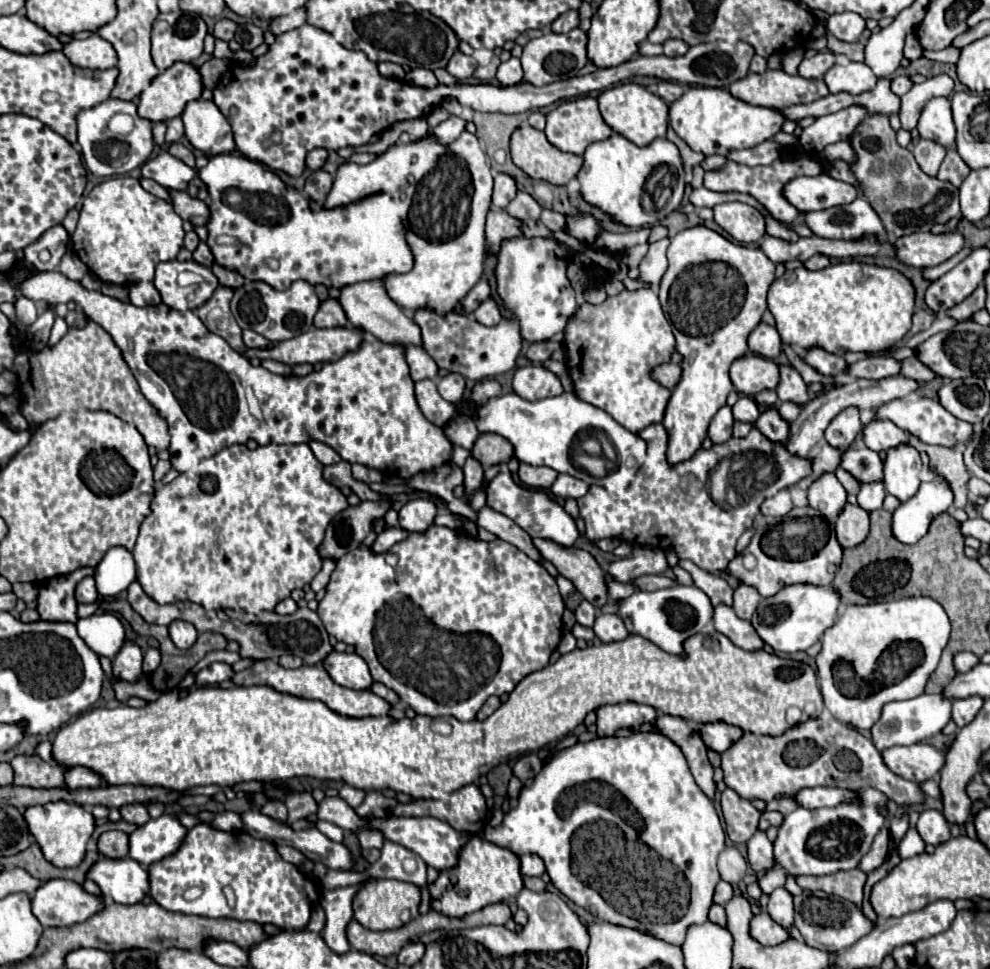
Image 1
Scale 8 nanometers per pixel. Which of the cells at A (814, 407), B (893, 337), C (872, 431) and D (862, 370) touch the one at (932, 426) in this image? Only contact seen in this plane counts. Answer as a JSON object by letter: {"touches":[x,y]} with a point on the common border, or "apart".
{"A":{"touches":[893,399]},"B":"apart","C":{"touches":[895,424]},"D":"apart"}

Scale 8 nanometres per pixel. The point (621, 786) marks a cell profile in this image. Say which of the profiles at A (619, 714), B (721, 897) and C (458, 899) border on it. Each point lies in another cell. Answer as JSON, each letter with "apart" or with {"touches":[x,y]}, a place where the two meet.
{"A":{"touches":[605,736]},"B":{"touches":[714,891]},"C":{"touches":[498,845]}}

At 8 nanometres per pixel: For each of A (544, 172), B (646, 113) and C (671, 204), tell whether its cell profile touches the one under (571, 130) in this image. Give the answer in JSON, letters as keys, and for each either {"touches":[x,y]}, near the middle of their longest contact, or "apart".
{"A":{"touches":[557,148]},"B":{"touches":[601,115]},"C":{"touches":[596,141]}}

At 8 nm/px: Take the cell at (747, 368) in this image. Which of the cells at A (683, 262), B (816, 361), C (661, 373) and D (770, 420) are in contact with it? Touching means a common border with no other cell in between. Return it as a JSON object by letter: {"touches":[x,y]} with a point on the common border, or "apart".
{"A":{"touches":[730,365]},"B":"apart","C":"apart","D":"apart"}

